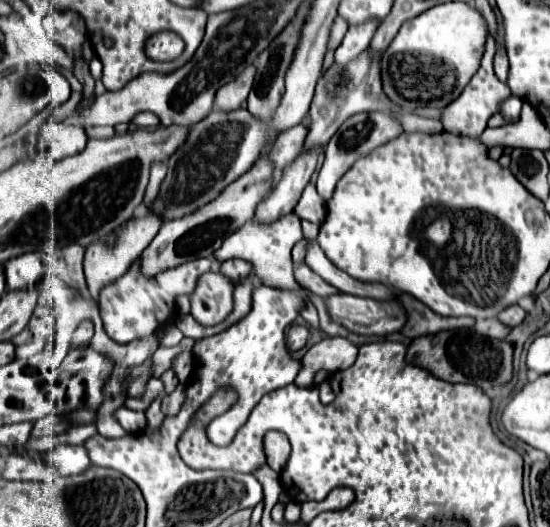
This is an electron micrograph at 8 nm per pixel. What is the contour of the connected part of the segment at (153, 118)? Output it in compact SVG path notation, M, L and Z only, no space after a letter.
M139 113L135 119L133 119L133 123L137 125L137 127L157 127L157 125L161 125L161 121L159 121L159 117L155 115L155 113Z

